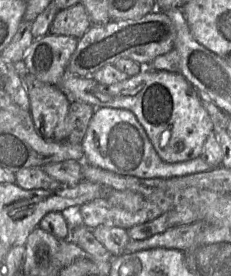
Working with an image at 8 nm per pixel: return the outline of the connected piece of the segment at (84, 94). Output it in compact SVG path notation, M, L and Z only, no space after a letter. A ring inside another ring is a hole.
M143 68L126 80L105 85L90 77L65 72L57 87L70 102L83 102L97 108L108 107L131 111L144 128L159 157L167 163L185 162L199 157L213 130L211 118L198 91L179 72Z

